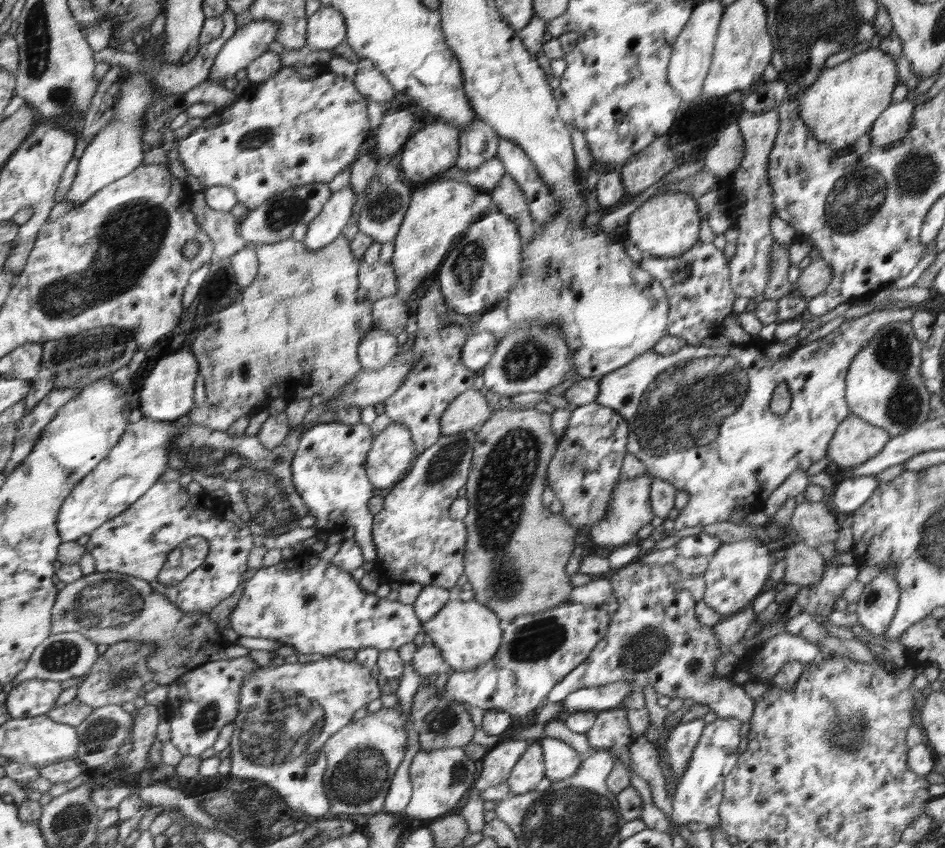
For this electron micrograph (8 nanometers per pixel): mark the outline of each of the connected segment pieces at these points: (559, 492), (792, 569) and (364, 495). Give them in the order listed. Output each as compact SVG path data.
M592 402L571 411L560 450L552 457L552 470L548 470L548 486L552 486L555 508L577 530L588 532L594 522L602 522L604 513L612 504L612 489L620 477L622 463L630 438L630 424L617 410Z
M804 543L790 545L780 558L784 563L783 580L800 587L817 584L826 564L820 552Z
M332 421L313 425L302 435L296 454L292 459L292 482L300 498L308 506L308 515L316 518L314 528L316 532L330 533L333 539L350 535L360 546L362 557L366 561L374 562L377 553L372 541L374 529L374 515L370 511L370 500L374 497L375 486L366 476L366 456L372 448L372 440L375 434L370 431L370 425L364 423L344 424L344 422Z

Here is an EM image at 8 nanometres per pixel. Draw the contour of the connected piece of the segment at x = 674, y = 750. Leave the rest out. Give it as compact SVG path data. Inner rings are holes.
M694 719L690 722L678 723L669 733L665 753L674 778L680 780L687 772L687 766L690 764L691 757L694 756L694 750L705 728L703 719Z

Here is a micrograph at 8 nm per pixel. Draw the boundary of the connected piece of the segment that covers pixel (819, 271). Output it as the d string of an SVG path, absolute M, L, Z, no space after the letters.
M820 258L802 270L795 284L795 293L808 303L818 294L822 294L831 280L832 267L828 261Z

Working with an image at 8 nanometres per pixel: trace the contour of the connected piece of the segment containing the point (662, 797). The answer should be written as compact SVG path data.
M644 734L635 737L629 746L630 770L636 776L647 780L654 792L652 795L654 805L664 812L669 822L672 822L672 800L667 795L666 781L660 766L658 766L659 754L657 747L653 742L649 742Z

